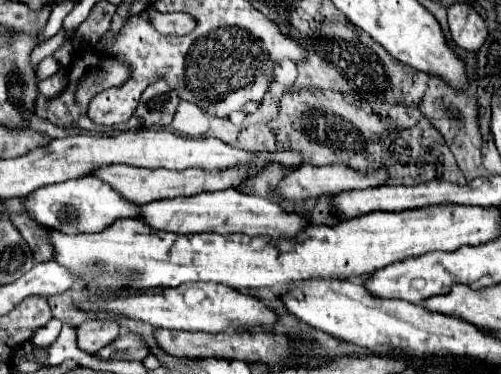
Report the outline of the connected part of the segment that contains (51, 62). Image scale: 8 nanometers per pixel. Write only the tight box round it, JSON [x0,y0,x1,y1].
[36,56,62,80]

